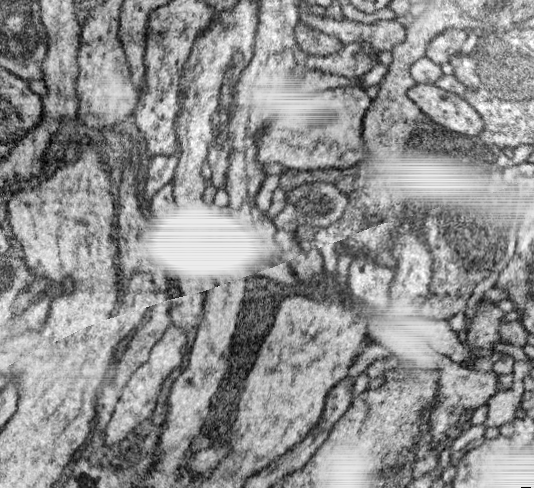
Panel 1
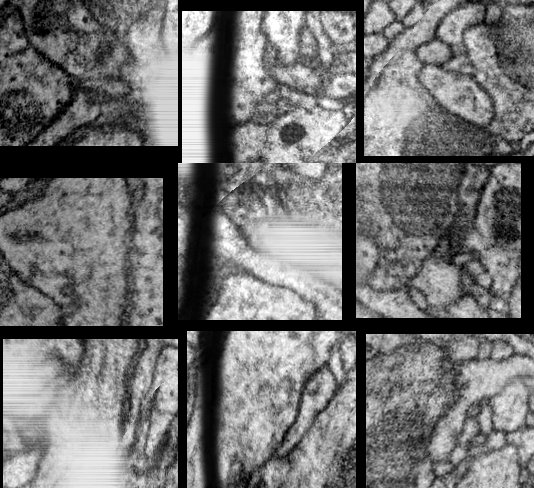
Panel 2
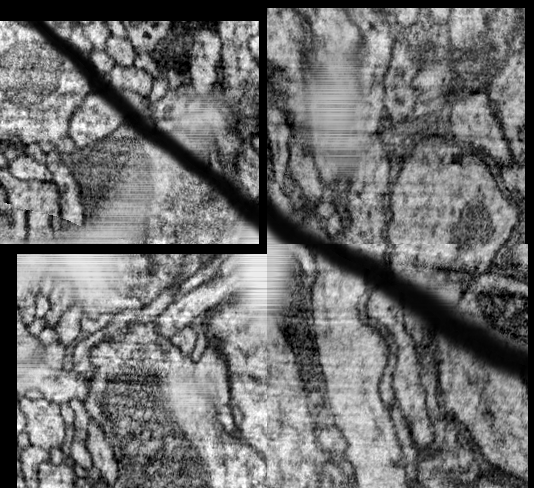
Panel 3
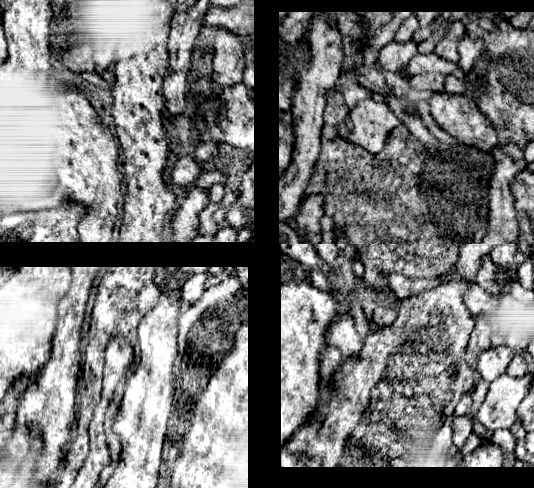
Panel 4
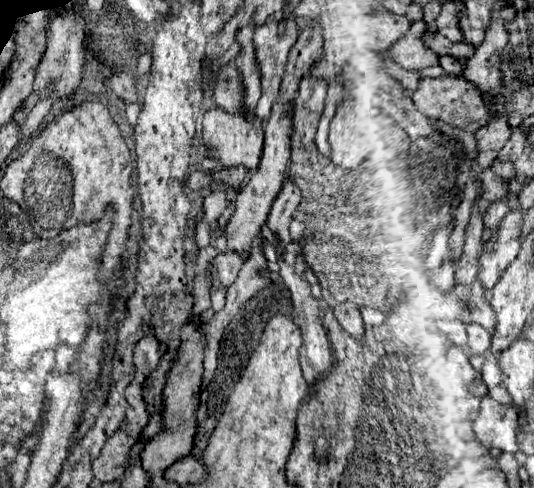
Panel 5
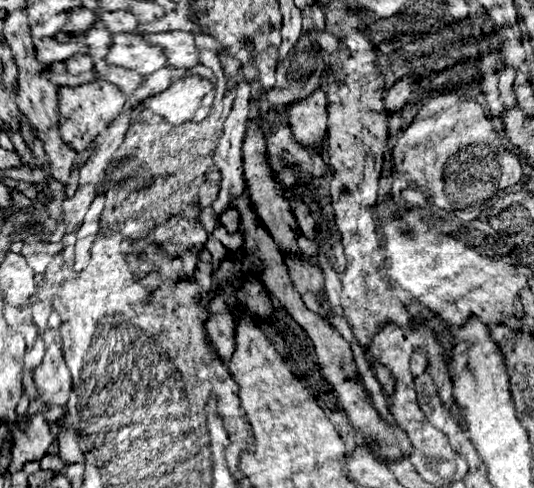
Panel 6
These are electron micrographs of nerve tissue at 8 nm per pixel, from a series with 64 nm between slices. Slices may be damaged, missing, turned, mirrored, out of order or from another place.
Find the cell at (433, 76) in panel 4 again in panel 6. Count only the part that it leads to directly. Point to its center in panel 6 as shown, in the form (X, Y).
(132, 53)

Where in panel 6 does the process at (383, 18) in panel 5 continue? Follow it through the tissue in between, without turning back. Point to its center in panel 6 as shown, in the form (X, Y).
(179, 46)

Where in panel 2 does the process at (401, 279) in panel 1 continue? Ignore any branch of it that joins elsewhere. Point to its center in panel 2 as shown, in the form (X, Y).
(366, 248)

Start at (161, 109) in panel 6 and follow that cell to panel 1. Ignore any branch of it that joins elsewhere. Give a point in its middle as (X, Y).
(322, 131)

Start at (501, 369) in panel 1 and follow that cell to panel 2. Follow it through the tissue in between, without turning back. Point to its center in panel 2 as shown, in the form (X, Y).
(502, 350)

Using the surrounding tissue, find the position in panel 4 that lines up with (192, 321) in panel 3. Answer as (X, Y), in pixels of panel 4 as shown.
(375, 309)

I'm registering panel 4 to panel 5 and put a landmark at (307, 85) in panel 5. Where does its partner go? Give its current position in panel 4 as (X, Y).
(325, 88)

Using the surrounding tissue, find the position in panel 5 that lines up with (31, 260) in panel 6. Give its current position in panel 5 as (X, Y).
(498, 266)

